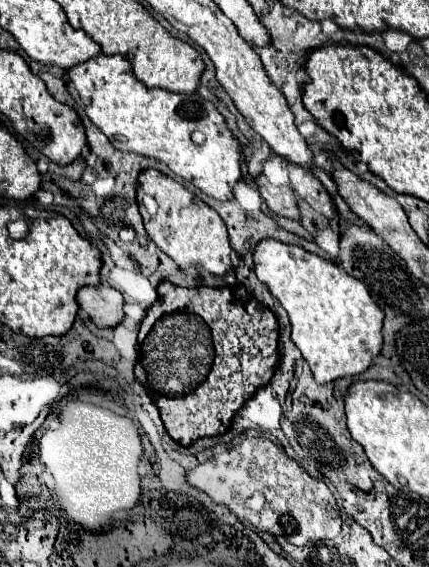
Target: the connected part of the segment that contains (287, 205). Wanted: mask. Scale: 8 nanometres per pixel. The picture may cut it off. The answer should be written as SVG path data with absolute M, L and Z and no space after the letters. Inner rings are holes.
M263 173L257 175L257 177L253 177L253 181L255 181L261 197L265 199L265 203L269 205L269 209L271 209L273 213L299 221L297 197L295 197L295 193L293 193L293 189L291 189L289 185L285 185L285 187L271 185Z

